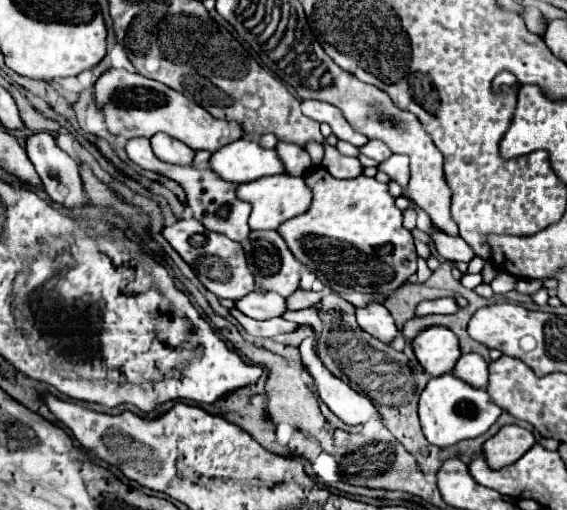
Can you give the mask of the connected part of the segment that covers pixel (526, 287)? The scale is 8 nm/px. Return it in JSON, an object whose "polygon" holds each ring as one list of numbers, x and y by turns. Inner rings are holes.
{"polygon":[[542,277,542,279,520,279,516,289,518,289,520,293,524,293,524,295,532,295,532,293,536,293,536,291,542,289,544,281,546,281,546,277]]}

